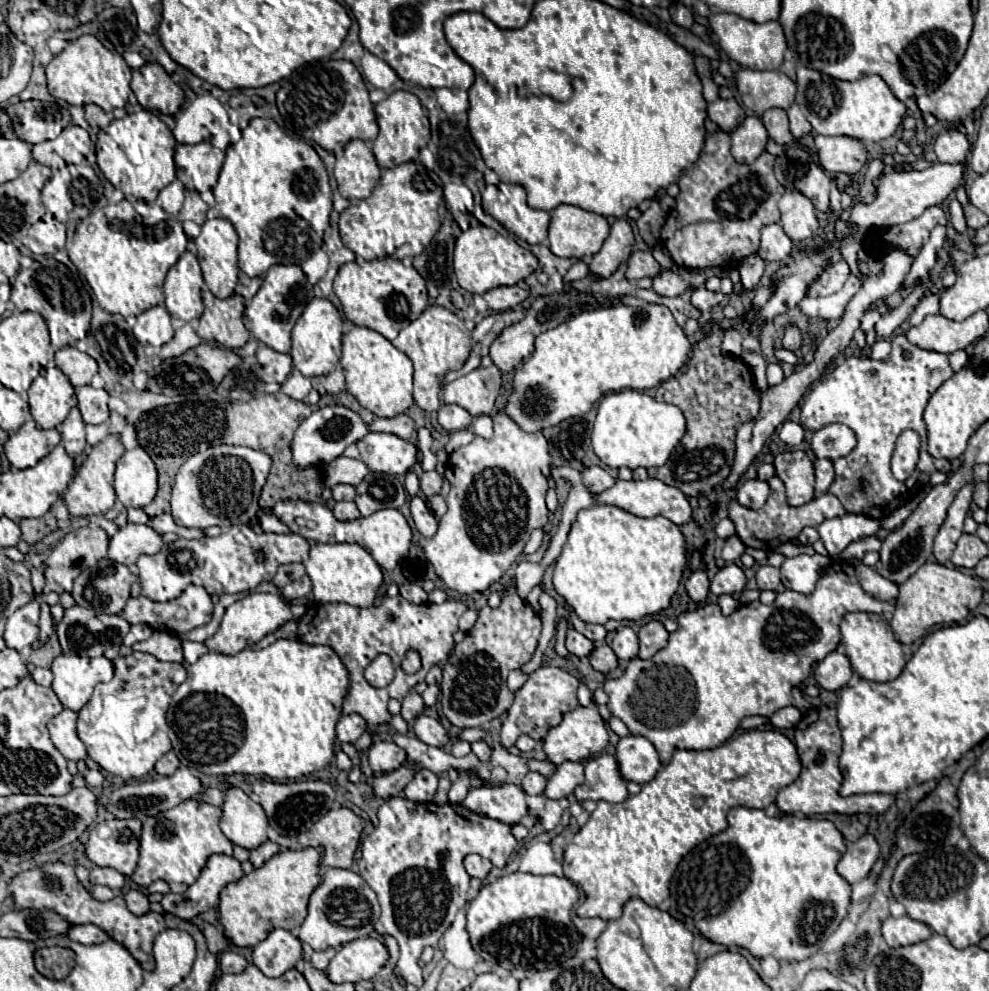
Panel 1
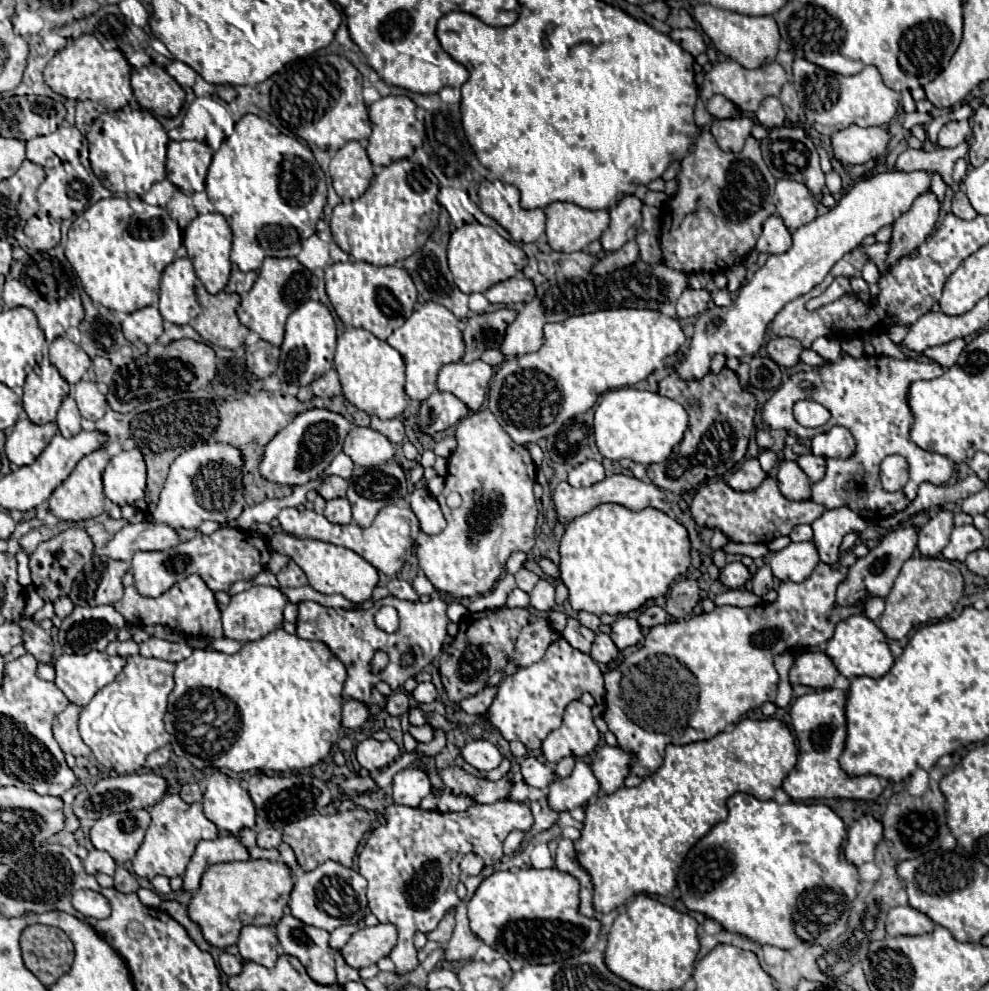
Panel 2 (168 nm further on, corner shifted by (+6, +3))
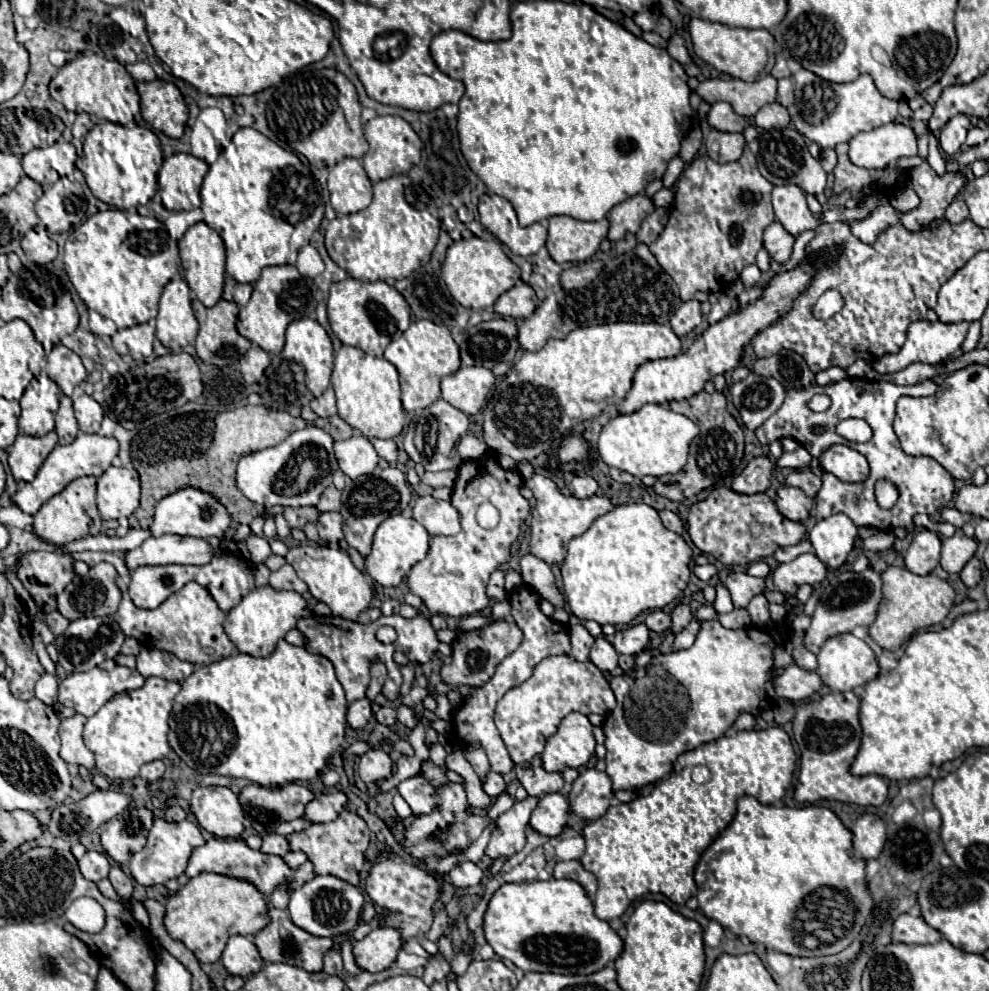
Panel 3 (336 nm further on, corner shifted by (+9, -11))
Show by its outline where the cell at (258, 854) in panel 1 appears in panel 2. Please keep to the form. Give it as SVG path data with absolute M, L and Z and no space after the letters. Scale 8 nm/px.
M274 828L260 830L256 842L258 842L260 848L276 848L282 842L282 834L278 830L274 830Z

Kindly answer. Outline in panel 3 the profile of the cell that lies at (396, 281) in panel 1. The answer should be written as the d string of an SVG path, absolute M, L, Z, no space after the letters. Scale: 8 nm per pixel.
M347 278L343 282L331 284L327 316L333 334L347 346L361 348L363 352L383 358L387 344L401 336L411 324L411 310L405 298L385 282L367 282Z

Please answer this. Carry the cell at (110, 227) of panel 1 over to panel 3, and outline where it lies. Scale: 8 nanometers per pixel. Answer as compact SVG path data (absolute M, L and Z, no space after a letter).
M121 210L97 212L87 218L65 242L65 272L73 282L77 294L87 304L87 308L99 312L101 316L113 320L117 328L129 328L135 324L151 322L157 316L159 296L163 286L179 273L180 257L178 242L169 238L165 228L155 232L137 232Z

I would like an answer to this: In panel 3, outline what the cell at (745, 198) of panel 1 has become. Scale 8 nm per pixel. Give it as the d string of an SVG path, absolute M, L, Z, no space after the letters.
M753 140L745 146L743 156L729 164L715 164L707 156L699 156L691 164L687 164L683 174L679 176L675 184L674 202L669 209L668 222L657 240L649 244L649 248L655 254L661 268L679 286L681 300L691 300L697 290L701 292L725 290L735 278L739 278L741 270L747 264L755 262L755 254L763 246L763 230L775 220L771 208L773 184L765 180L757 170L757 150L759 144L757 140Z

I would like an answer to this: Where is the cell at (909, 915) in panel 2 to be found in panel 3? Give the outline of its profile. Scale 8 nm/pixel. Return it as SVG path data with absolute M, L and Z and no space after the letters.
M901 914L893 924L893 942L903 944L935 944L941 940L941 934L931 928L921 916Z

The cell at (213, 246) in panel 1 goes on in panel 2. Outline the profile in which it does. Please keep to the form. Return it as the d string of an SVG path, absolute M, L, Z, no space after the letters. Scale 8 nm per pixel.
M198 214L188 228L184 230L184 244L188 248L188 258L196 260L196 276L204 284L210 294L218 294L228 284L232 264L230 253L232 248L232 230L222 214Z

